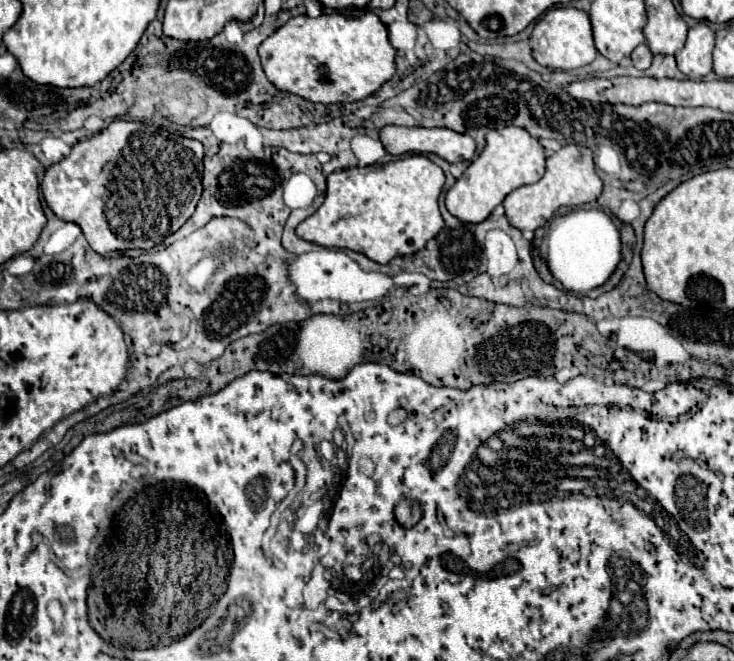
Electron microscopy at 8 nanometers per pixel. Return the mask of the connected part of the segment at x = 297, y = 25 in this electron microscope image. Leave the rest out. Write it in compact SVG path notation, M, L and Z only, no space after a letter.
M338 12L318 18L294 16L258 46L258 54L266 78L278 90L320 104L364 100L396 72L396 50L374 12L360 18L346 18Z

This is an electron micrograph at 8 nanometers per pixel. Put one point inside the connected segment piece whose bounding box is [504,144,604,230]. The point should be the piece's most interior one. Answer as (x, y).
(571, 179)

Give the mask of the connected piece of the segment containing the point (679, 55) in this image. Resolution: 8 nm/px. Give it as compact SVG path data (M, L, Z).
M700 22L688 30L688 40L680 52L676 52L676 62L680 72L690 80L700 80L712 70L712 50L714 32L708 24Z

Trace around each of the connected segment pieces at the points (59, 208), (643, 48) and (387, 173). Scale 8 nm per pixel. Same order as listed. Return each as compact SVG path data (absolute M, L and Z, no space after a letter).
M114 120L108 128L72 146L72 152L60 162L46 170L40 184L42 194L50 210L82 228L88 244L98 254L120 252L130 248L152 248L166 236L174 234L194 214L194 208L202 194L202 158L204 148L198 140L172 134L164 128L132 122Z
M640 44L640 46L636 46L636 50L632 52L632 62L634 62L634 66L638 68L638 70L646 70L646 68L650 68L650 64L652 64L652 52L650 52L650 48L646 46L646 44Z
M412 154L408 158L400 158L388 164L374 164L366 168L346 168L340 172L332 172L328 176L328 190L324 204L304 222L298 224L296 234L308 242L326 248L348 248L354 252L366 254L370 260L388 264L396 256L416 254L432 240L442 228L444 220L438 208L438 198L444 188L444 172L424 154Z

